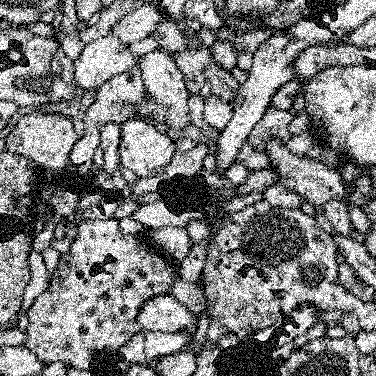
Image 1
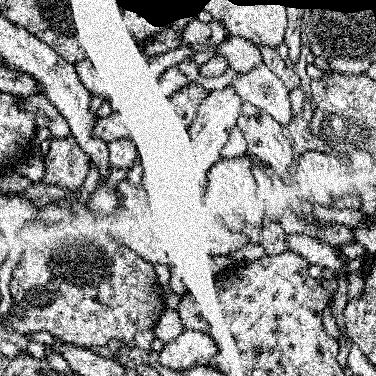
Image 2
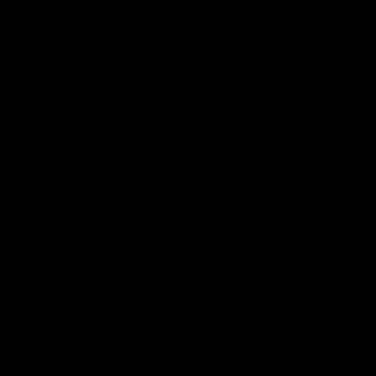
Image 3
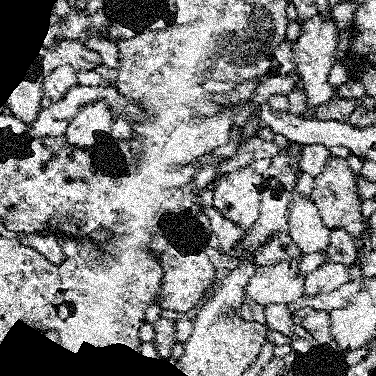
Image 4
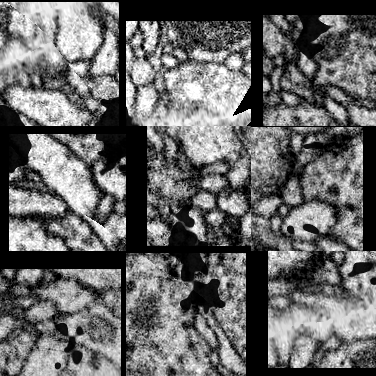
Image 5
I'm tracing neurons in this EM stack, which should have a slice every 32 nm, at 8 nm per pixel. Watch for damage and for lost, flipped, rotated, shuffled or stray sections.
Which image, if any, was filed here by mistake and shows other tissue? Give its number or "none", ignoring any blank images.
none

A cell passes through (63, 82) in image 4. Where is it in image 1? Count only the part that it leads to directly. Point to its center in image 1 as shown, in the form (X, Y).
(172, 368)

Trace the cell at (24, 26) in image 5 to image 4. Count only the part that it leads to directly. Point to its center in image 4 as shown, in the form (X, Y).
(311, 161)

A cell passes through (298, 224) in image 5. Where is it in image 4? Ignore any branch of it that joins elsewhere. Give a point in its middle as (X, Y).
(91, 125)

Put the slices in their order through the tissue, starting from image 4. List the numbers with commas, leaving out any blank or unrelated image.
4, 1, 2, 5

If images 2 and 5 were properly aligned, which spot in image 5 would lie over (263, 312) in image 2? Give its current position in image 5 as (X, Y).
(133, 309)

